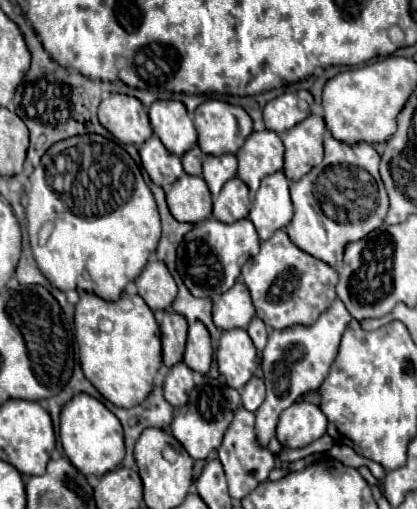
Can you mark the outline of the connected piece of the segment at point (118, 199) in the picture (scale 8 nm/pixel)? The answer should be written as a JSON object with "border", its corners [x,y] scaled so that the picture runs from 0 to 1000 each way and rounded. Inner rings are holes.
{"border":[[[235,263],[173,267],[120,287],[101,306],[96,326],[82,330],[67,350],[62,385],[62,432],[82,511],[96,534],[120,550],[120,558],[149,574],[216,574],[259,593],[278,593],[297,566],[326,542],[336,542],[355,515],[355,503],[374,491],[374,479],[384,472],[384,420],[374,409],[374,393],[350,365],[331,322],[307,306],[293,283]],[[106,440],[125,440],[129,448],[115,472],[96,479],[96,452]]]}

